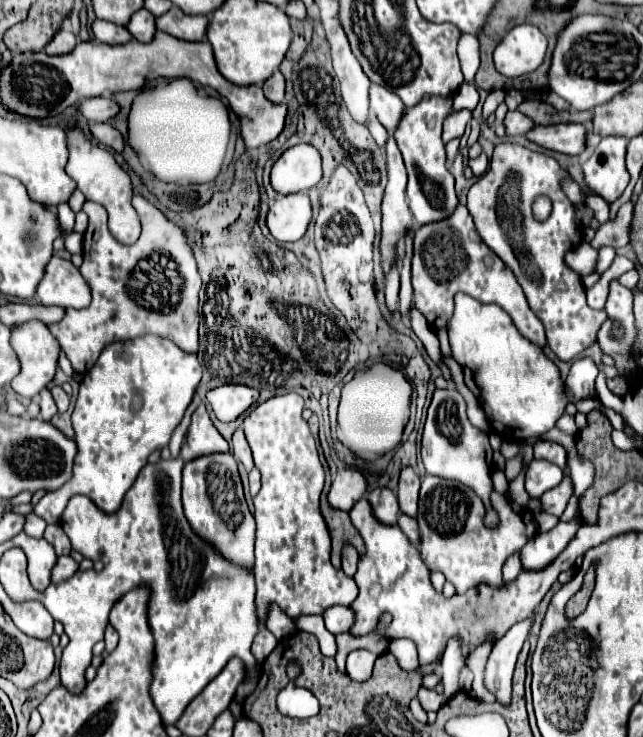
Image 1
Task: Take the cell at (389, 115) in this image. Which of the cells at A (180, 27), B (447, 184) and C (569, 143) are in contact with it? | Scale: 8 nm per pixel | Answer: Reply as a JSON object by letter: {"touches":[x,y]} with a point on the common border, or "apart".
{"A":"apart","B":{"touches":[399,120]},"C":"apart"}

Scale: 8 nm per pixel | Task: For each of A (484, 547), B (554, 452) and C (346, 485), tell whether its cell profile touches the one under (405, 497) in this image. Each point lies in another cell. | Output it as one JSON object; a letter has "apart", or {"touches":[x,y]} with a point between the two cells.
{"A":{"touches":[417,508]},"B":"apart","C":"apart"}

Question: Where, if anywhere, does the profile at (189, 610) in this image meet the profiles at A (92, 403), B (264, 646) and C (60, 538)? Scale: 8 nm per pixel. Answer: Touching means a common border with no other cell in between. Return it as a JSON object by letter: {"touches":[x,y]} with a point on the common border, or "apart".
{"A":{"touches":[95,504]},"B":{"touches":[252,643]},"C":{"touches":[66,534]}}

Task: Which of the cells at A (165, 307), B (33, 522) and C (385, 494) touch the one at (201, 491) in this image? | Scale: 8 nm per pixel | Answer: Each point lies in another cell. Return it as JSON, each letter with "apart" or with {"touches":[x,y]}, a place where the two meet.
{"A":"apart","B":"apart","C":"apart"}

